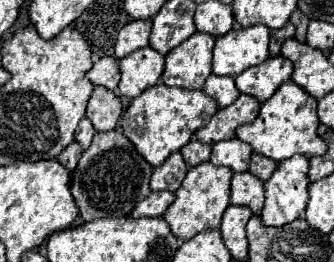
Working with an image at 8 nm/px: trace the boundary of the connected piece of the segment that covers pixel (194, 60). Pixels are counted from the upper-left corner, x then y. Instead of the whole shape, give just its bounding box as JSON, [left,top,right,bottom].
[162,32,214,90]

